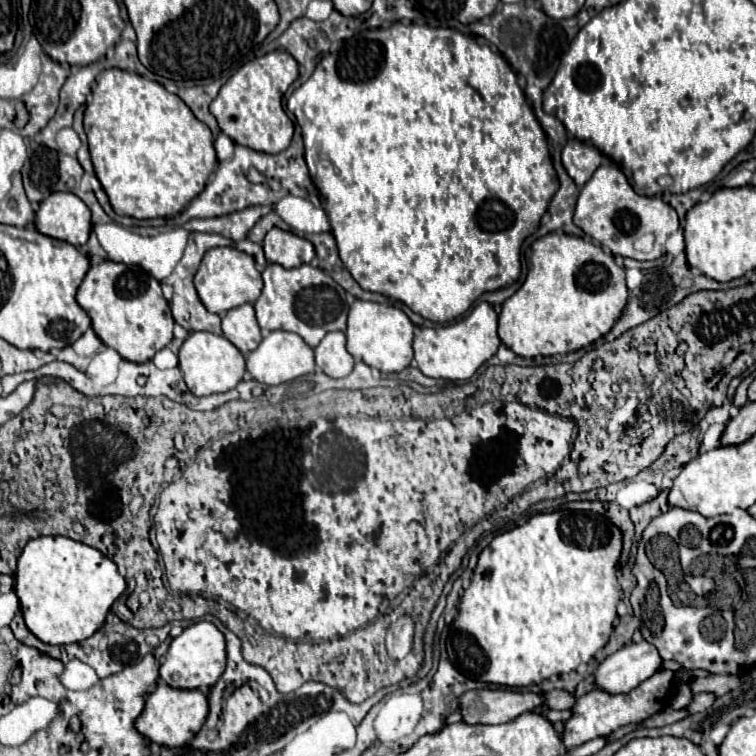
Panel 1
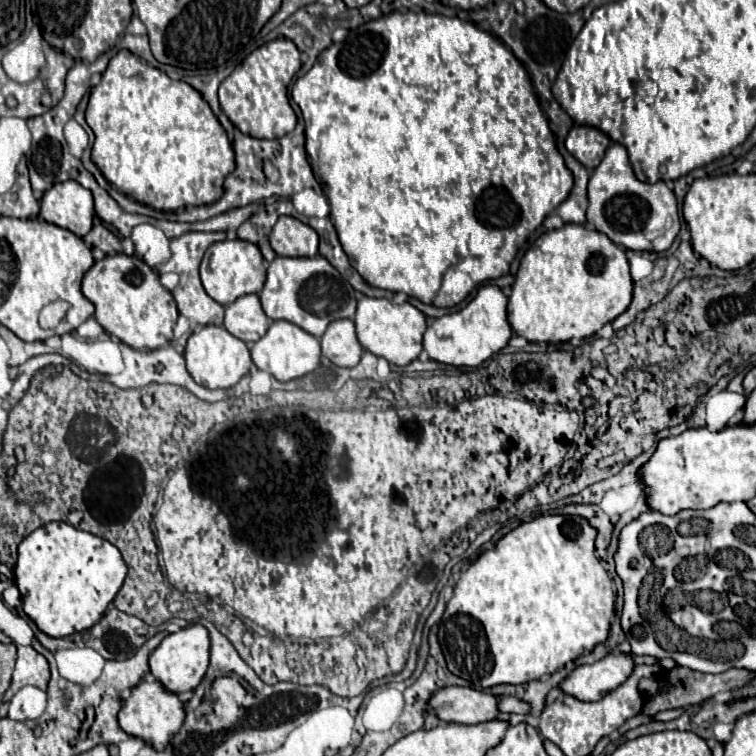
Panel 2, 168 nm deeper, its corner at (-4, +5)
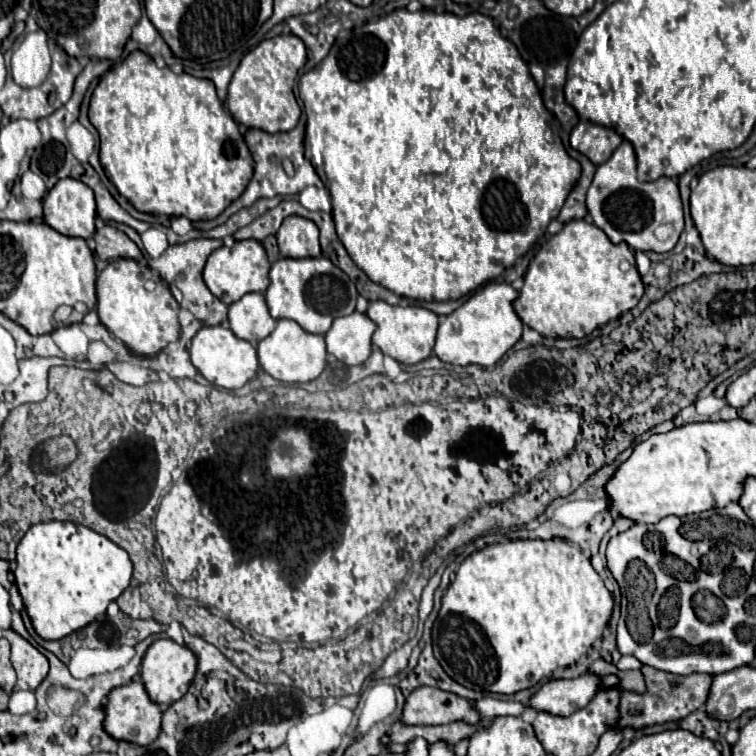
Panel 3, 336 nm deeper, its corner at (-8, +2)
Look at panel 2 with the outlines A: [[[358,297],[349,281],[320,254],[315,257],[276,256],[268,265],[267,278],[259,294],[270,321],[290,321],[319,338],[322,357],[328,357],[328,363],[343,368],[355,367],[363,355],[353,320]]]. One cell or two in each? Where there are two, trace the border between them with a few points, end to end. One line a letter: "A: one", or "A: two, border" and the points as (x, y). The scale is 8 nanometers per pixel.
A: two, border (352, 319), (346, 317), (336, 318), (325, 329), (321, 338)

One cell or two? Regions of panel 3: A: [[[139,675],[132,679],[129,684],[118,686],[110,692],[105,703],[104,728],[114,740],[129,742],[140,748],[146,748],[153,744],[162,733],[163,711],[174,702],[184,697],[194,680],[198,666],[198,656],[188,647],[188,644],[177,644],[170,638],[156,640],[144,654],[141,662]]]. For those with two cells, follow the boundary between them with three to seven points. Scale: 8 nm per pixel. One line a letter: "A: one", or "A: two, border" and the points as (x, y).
A: two, border (137, 676), (141, 679), (147, 694), (163, 710)

